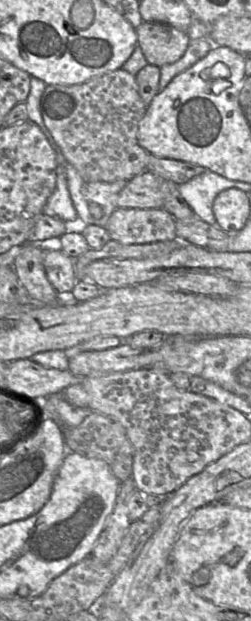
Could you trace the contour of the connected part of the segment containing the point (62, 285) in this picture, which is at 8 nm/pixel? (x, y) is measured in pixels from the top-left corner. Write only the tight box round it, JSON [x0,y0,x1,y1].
[43,250,77,293]

